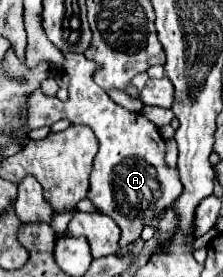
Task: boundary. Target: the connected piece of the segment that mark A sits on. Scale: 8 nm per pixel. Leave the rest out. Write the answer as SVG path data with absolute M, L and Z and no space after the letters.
M65 55L67 63L59 67L71 79L69 99L59 101L55 97L45 97L41 89L29 95L29 117L27 127L37 129L43 125L53 125L59 119L69 119L71 123L87 125L93 129L99 141L99 153L93 163L89 199L99 209L99 213L109 215L121 227L121 247L127 247L139 239L143 225L153 225L157 215L165 211L173 199L181 193L181 181L177 169L165 167L165 141L161 141L159 129L147 121L141 113L133 113L117 105L107 97L107 93L95 85L93 71L97 65L87 61L85 55Z

